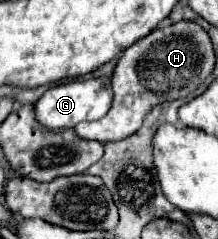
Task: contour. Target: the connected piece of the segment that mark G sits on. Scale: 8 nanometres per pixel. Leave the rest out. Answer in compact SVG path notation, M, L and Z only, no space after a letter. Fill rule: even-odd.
M100 77L100 79L76 79L76 81L66 81L60 85L50 87L34 105L34 115L40 125L46 129L58 131L58 129L70 129L76 127L82 121L96 121L106 115L106 109L110 109L110 79Z

